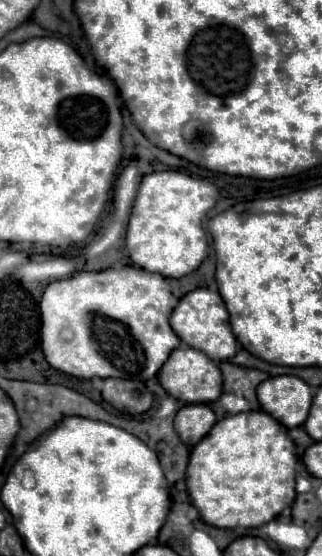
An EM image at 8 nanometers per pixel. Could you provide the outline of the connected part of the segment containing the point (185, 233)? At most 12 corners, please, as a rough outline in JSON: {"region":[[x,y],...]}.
{"region":[[180,171],[144,175],[126,247],[184,277],[206,259],[218,191]]}

